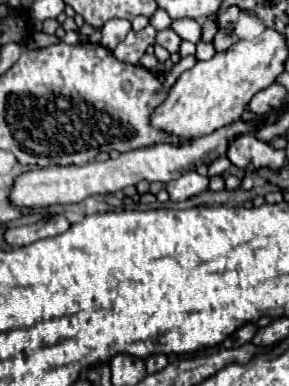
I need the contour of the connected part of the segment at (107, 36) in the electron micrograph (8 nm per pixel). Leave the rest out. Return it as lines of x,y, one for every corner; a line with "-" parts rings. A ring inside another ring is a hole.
112,19
112,21
108,21
102,27
102,41
100,41
100,45
106,47
108,51
112,51
128,35
130,29
132,29
130,21
126,21
126,19

